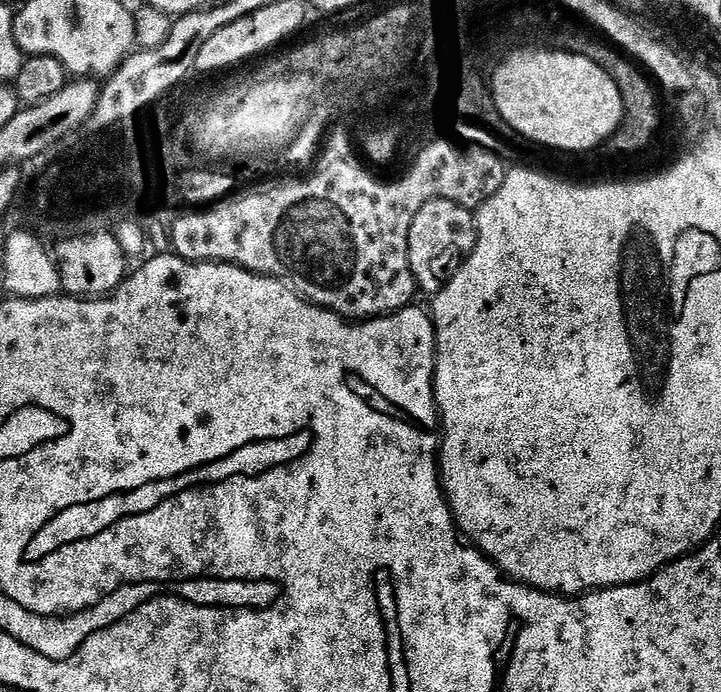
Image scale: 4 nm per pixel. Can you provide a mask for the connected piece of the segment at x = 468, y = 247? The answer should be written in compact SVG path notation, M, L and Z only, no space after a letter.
M432 199L418 210L407 239L408 265L414 274L417 289L426 296L436 295L449 277L473 252L477 242L475 213L448 199Z

